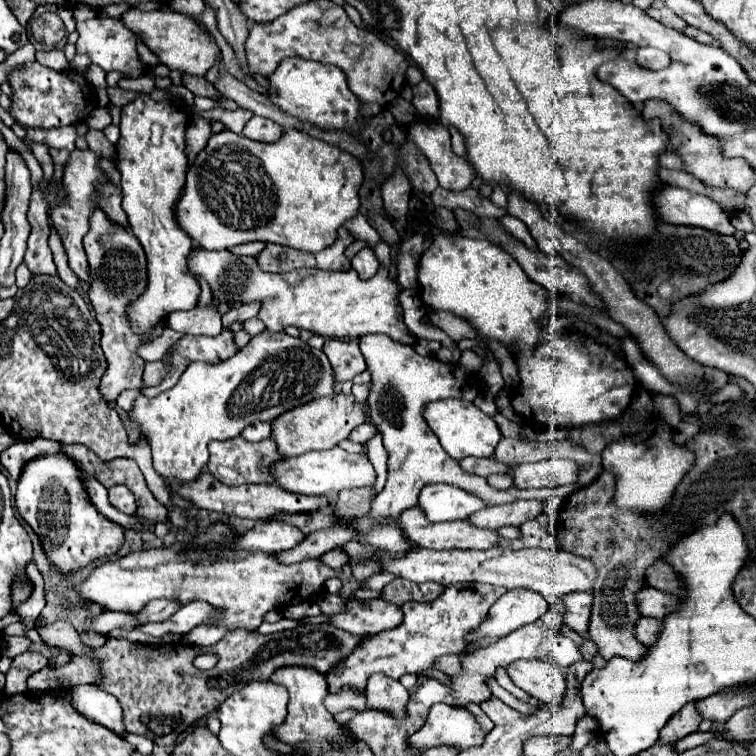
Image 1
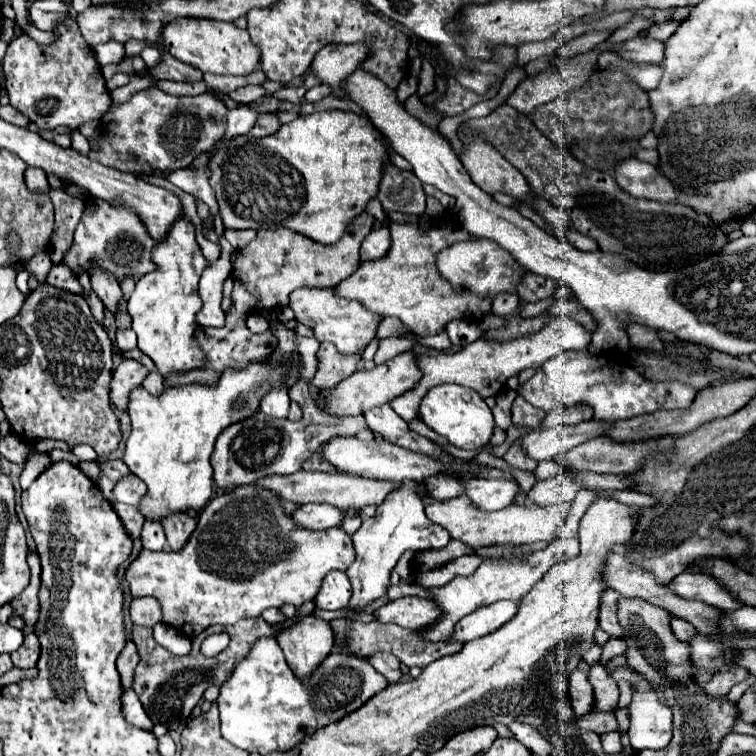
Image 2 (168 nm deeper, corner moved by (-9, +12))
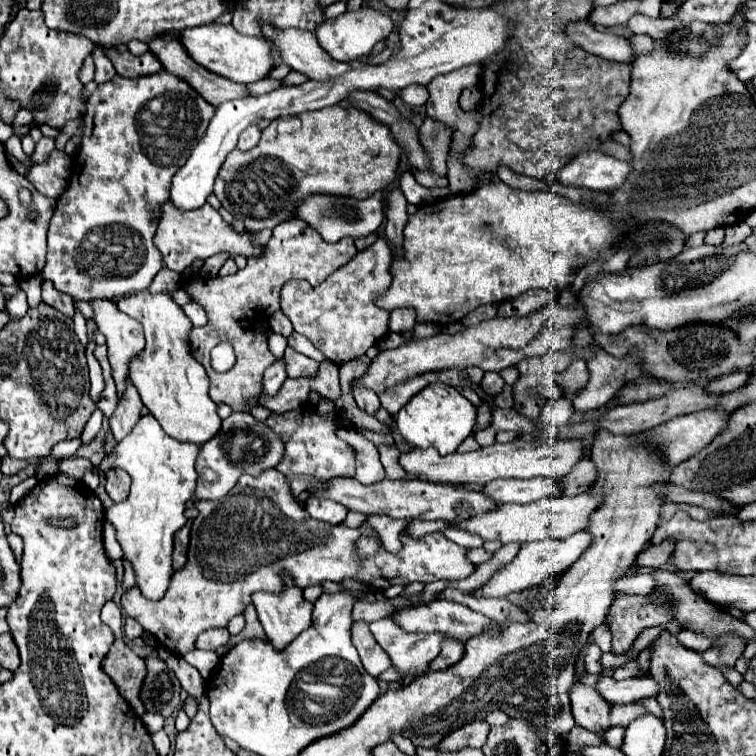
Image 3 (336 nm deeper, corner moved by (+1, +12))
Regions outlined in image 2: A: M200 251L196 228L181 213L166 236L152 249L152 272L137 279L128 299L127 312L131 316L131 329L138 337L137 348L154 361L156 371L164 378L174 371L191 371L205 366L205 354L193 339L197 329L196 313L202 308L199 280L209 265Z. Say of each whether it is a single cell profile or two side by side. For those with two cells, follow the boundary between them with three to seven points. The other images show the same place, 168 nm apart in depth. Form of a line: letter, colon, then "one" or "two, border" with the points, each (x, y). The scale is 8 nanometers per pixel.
A: one

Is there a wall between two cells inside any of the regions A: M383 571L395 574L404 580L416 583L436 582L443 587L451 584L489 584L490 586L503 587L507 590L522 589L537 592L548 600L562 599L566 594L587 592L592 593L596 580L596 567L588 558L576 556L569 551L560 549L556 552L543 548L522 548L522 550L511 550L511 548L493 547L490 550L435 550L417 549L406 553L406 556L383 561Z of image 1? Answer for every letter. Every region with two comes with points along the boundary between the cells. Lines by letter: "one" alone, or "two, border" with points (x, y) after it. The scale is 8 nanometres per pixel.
A: one

